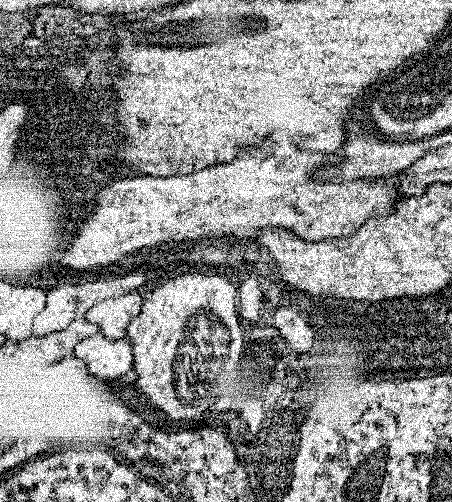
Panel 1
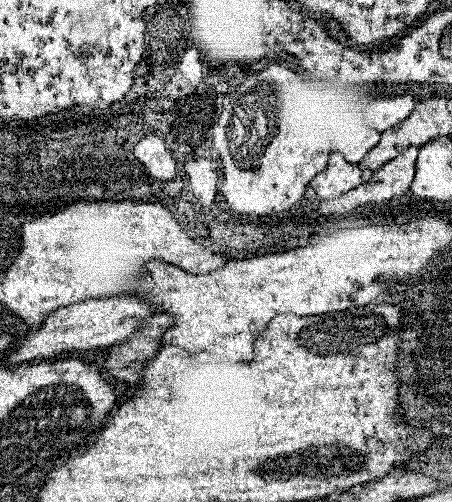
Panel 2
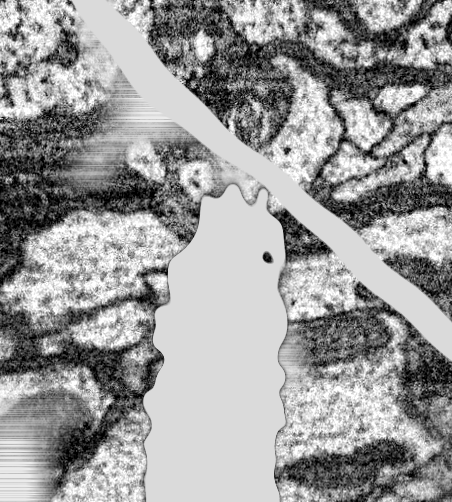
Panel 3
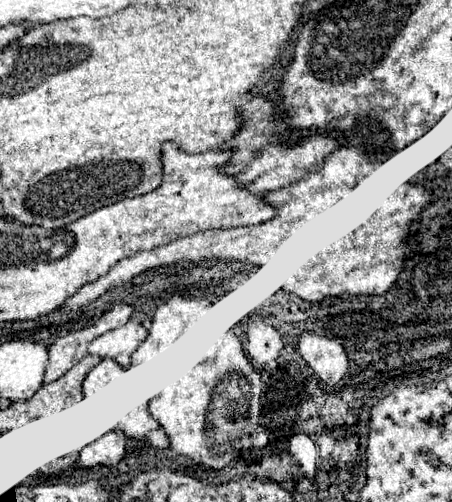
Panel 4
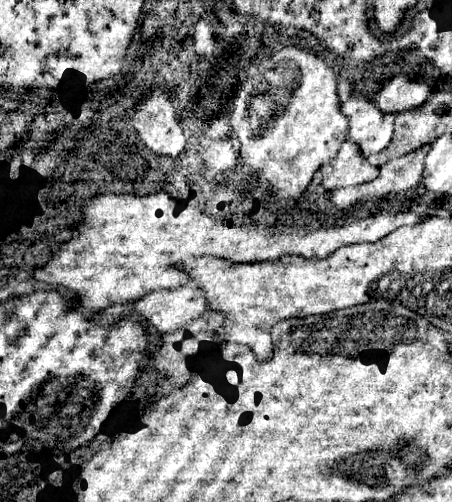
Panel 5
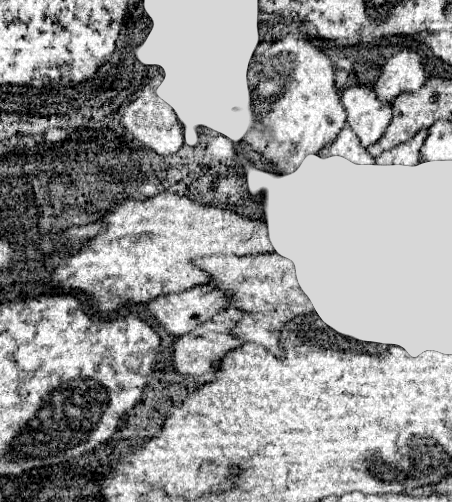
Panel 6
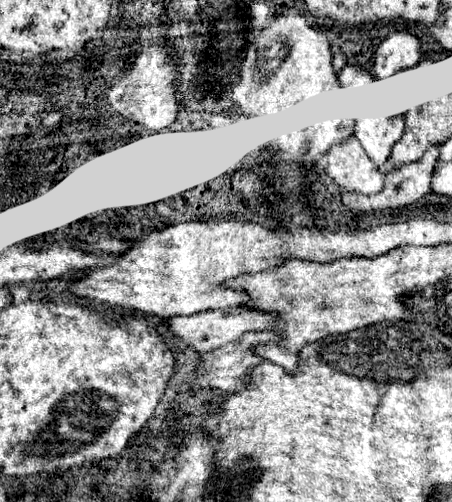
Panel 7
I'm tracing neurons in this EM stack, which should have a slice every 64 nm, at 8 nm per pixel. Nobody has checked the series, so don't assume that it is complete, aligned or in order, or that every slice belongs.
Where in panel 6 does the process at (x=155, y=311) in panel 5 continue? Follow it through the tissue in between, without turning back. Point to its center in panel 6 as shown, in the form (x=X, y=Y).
(x=181, y=313)

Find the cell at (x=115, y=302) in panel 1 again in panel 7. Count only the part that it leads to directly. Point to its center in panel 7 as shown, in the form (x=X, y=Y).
(x=350, y=167)

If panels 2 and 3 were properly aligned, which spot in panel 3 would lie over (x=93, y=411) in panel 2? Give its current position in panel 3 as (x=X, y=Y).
(x=83, y=420)

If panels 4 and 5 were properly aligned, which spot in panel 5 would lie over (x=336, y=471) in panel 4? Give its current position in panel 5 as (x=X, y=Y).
(x=173, y=22)

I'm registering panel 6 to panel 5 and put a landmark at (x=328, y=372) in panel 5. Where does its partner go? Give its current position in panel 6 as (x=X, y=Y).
(x=333, y=368)

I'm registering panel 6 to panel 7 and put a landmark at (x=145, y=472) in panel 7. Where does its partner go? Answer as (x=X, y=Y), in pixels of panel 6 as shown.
(x=137, y=454)

